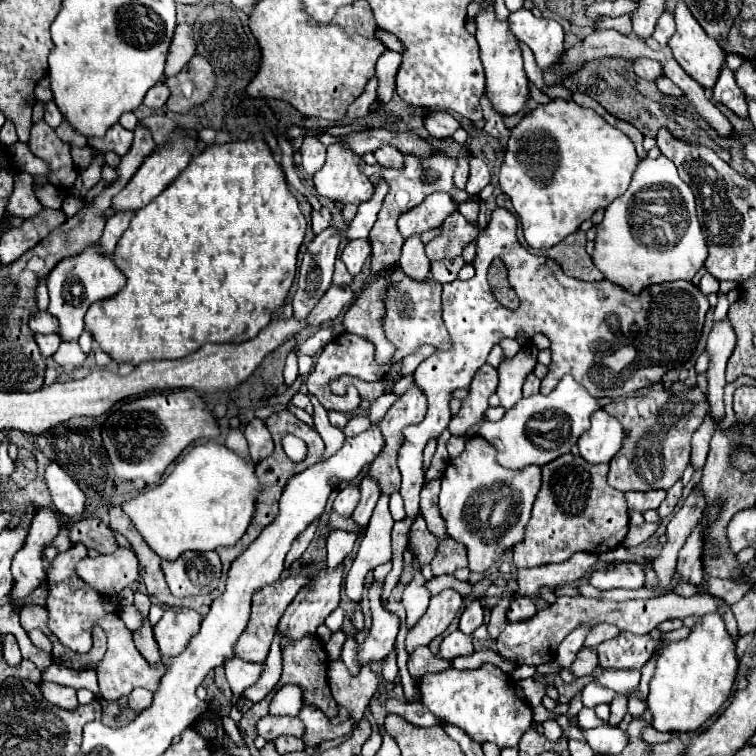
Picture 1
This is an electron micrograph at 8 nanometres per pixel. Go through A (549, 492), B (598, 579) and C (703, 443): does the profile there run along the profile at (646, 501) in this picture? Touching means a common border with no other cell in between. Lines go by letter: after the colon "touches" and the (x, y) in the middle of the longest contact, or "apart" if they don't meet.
A: touches (625, 501)
B: apart
C: apart

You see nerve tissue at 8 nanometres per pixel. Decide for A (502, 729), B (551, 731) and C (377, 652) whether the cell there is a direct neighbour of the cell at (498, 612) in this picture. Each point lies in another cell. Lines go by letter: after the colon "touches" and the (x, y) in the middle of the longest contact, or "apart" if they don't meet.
A: apart
B: apart
C: apart

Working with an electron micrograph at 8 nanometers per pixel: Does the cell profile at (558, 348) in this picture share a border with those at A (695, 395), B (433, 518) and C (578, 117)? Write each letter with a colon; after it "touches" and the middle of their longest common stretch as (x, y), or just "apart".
A: touches (627, 396)
B: touches (419, 498)
C: touches (516, 215)

